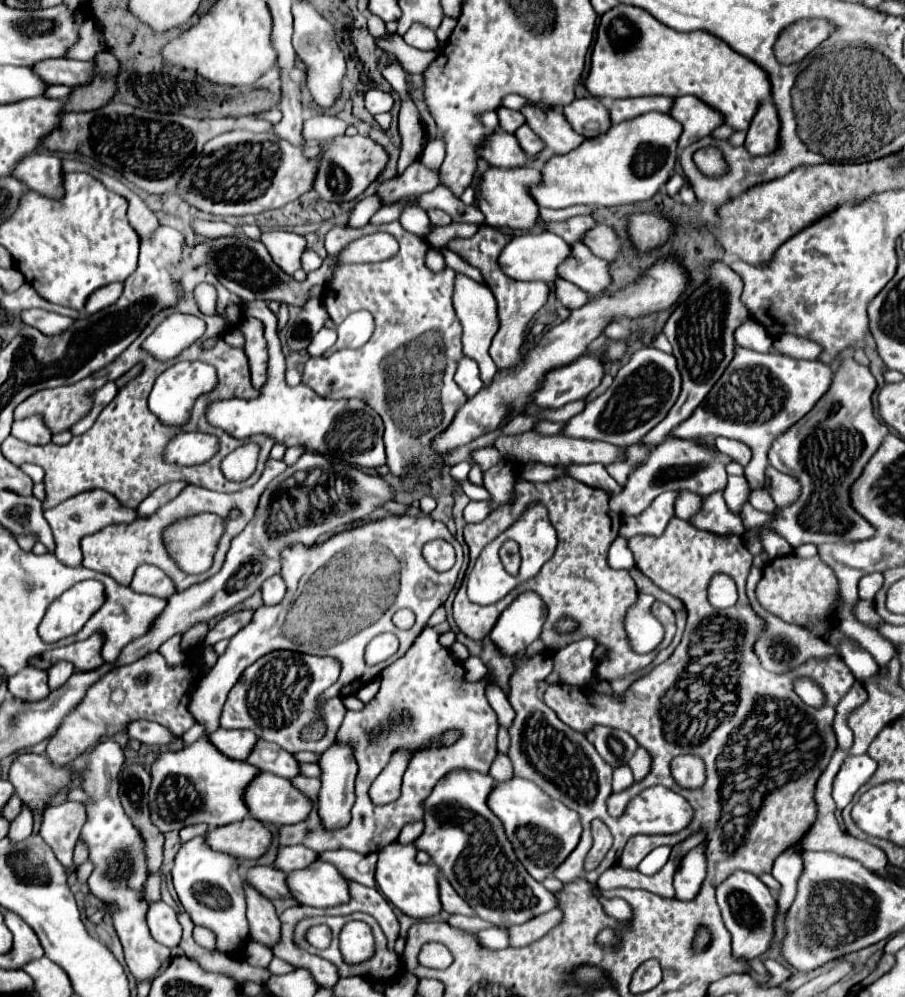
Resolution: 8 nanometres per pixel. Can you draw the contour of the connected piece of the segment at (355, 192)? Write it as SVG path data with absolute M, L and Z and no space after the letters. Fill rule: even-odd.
M337 136L323 144L325 152L319 158L319 172L315 180L315 190L323 200L331 202L343 202L343 200L355 200L359 194L363 194L385 170L389 162L387 150L365 136Z

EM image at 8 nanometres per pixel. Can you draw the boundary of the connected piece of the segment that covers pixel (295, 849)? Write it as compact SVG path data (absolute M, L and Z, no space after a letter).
M281 846L275 866L289 874L295 870L303 870L317 860L319 860L319 854L315 850L305 848L305 846Z

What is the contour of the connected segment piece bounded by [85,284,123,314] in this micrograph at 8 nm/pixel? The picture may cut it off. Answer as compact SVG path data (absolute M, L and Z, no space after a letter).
M107 284L107 288L99 288L99 292L93 292L89 296L89 300L85 304L85 312L95 314L95 312L115 304L121 290L123 290L123 284Z

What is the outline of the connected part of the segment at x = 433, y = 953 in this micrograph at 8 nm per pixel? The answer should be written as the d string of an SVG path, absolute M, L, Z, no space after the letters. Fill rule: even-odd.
M439 942L427 944L427 962L425 962L427 966L431 966L431 968L447 968L451 962L453 962L451 952L443 944L439 944Z

